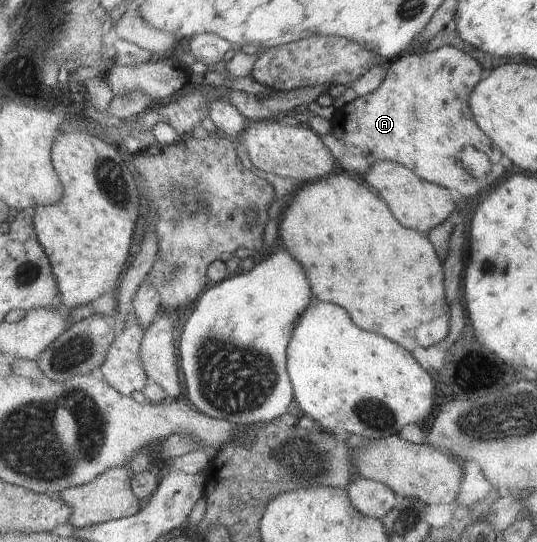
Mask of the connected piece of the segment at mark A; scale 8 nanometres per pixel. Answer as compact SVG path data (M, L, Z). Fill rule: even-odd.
M442 47L434 53L424 53L424 55L420 55L420 49L409 50L387 64L386 77L376 91L355 98L353 102L343 104L339 109L334 110L330 120L332 127L328 133L318 134L318 137L324 141L324 145L330 151L333 151L336 162L350 177L372 193L376 193L380 199L381 195L367 183L364 176L370 173L370 168L377 161L383 159L401 163L408 169L414 170L414 173L421 178L446 189L454 189L463 197L476 197L485 189L489 190L498 185L506 175L506 168L502 165L503 152L478 126L474 120L473 110L470 108L470 97L482 82L482 70L482 65L476 59L472 59L470 55L456 47ZM466 147L474 147L486 153L486 157L490 159L492 171L486 179L478 179L466 171L463 165Z

